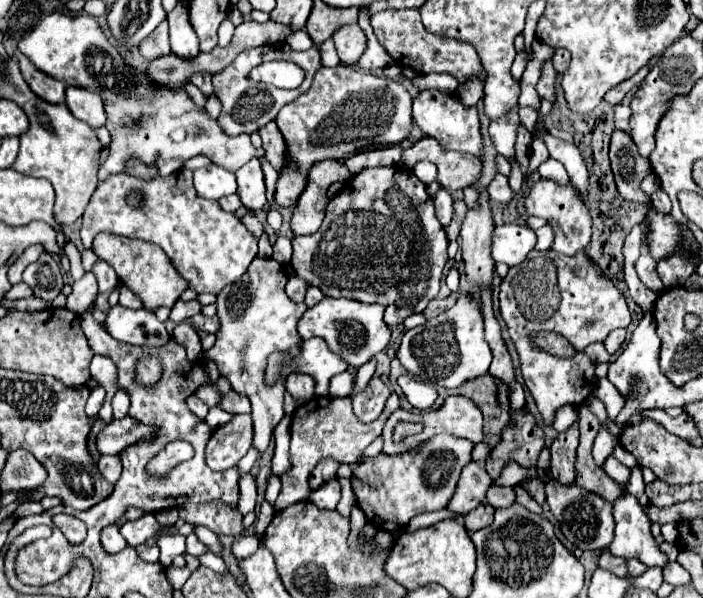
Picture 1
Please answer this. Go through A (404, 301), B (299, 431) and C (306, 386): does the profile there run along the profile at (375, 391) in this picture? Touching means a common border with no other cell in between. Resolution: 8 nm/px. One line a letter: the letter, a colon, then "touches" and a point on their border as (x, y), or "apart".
A: apart
B: touches (374, 419)
C: apart

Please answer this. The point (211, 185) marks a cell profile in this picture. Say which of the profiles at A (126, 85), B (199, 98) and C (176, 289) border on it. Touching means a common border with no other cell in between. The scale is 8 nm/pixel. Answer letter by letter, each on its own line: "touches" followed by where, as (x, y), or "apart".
A: touches (222, 167)
B: apart
C: apart

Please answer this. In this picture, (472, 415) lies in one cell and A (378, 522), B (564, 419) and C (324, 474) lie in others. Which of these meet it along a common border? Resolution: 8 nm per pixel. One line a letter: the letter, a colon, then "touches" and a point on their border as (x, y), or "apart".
A: touches (428, 439)
B: apart
C: apart

